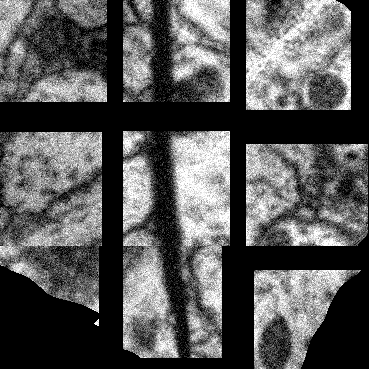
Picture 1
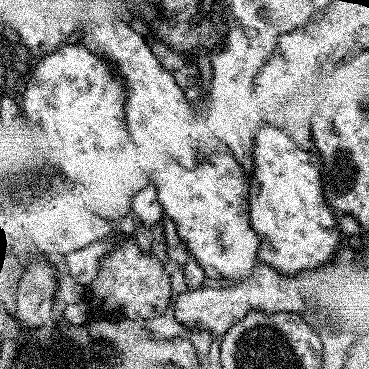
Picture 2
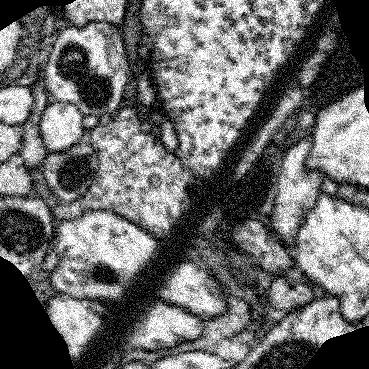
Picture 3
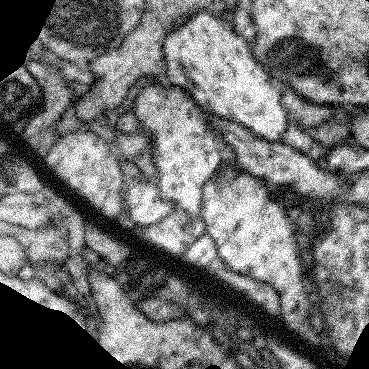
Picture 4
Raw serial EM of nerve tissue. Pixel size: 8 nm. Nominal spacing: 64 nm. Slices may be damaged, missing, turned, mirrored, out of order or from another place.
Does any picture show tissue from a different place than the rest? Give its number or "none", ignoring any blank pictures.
3

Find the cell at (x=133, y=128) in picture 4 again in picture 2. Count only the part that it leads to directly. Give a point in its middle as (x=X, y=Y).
(x=194, y=275)

